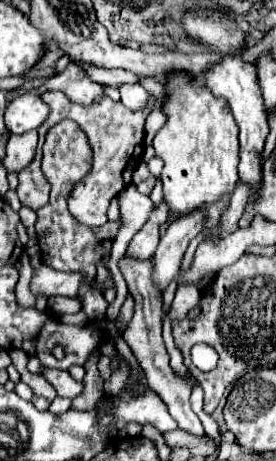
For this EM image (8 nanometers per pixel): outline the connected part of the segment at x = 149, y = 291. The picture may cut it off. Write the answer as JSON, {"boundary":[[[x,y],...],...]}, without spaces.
{"boundary":[[[122,255],[120,261],[118,261],[118,267],[120,267],[120,271],[122,271],[122,275],[124,275],[126,283],[128,283],[130,293],[134,295],[134,301],[136,301],[134,317],[128,323],[124,341],[130,345],[130,349],[136,355],[140,367],[144,369],[150,389],[166,403],[170,415],[178,421],[180,429],[186,429],[186,431],[190,431],[194,435],[202,435],[202,423],[200,423],[198,415],[190,409],[190,391],[192,391],[192,387],[190,387],[188,381],[176,377],[174,371],[168,365],[170,357],[168,357],[164,341],[162,341],[162,293],[160,293],[156,281],[152,277],[152,273],[154,273],[152,257],[146,259],[146,261],[136,261],[136,257]]]}

